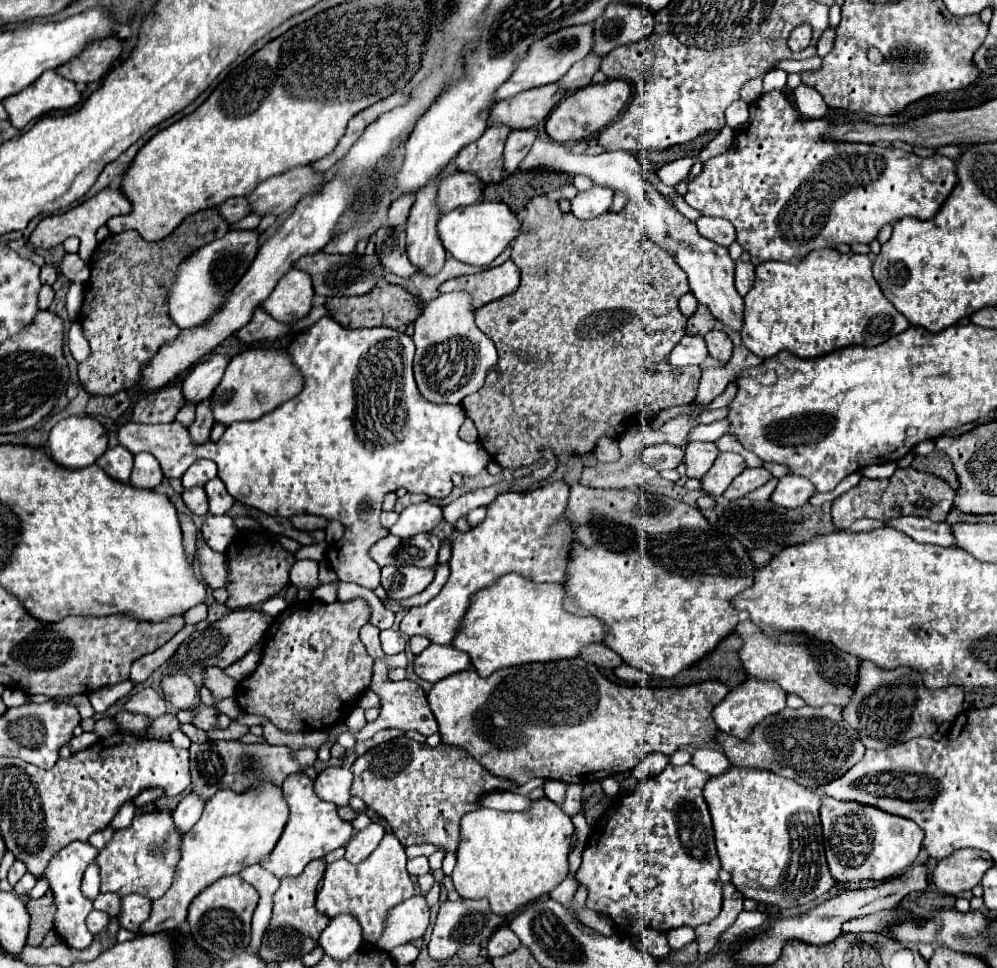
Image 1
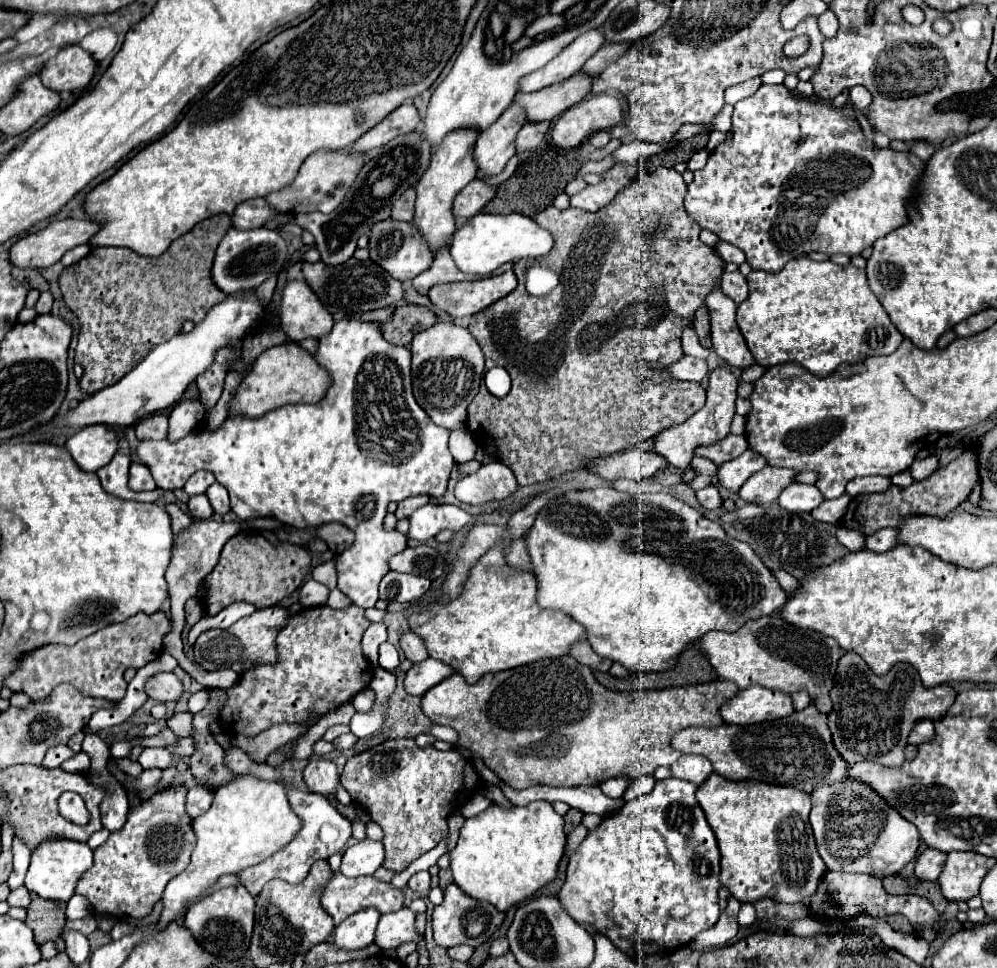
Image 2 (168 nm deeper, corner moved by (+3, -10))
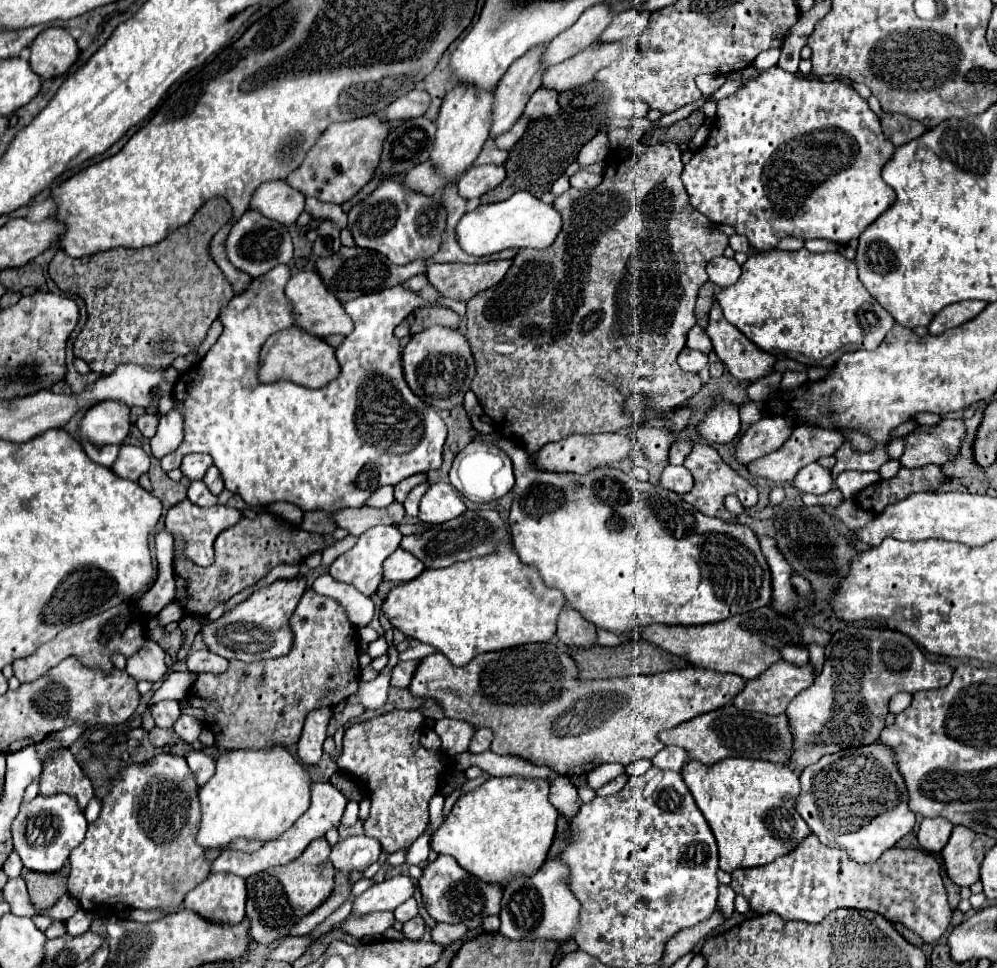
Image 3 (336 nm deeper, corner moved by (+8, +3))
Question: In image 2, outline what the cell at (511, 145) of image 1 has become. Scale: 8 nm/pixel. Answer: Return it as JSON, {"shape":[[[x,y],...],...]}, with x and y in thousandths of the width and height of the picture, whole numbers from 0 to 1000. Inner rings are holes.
{"shape":[[[541,125],[541,127],[527,127],[525,133],[519,139],[519,156],[539,154],[541,148],[551,139],[553,125]]]}

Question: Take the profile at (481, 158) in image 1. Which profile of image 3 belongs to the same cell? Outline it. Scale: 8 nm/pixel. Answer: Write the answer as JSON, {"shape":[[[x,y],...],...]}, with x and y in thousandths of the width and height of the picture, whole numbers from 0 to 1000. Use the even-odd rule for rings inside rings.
{"shape":[[[540,48],[520,60],[512,68],[512,72],[502,83],[499,91],[495,93],[495,110],[493,110],[493,130],[491,143],[499,143],[502,138],[510,136],[518,124],[524,120],[528,105],[532,99],[542,91],[542,81],[546,76],[544,62],[546,48]]]}

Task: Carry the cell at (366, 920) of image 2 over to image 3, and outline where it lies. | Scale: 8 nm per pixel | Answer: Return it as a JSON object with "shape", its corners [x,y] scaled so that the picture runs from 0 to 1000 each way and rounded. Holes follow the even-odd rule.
{"shape":[[[395,905],[381,913],[375,913],[363,921],[353,934],[353,946],[367,946],[381,940],[395,940],[407,932],[415,921],[415,911],[409,905]]]}

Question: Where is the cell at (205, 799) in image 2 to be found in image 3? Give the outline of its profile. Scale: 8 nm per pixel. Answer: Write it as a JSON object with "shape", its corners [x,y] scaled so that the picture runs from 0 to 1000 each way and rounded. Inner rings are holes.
{"shape":[[[191,777],[187,781],[187,787],[189,787],[189,791],[191,791],[191,795],[193,795],[193,800],[195,800],[201,814],[215,802],[217,787],[211,781],[201,779],[201,777]]]}

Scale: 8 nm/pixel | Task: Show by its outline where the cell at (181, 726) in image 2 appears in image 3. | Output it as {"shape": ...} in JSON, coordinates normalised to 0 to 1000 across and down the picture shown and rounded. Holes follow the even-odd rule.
{"shape":[[[164,723],[152,727],[152,742],[158,752],[173,752],[177,742],[181,742],[183,733],[177,723]]]}

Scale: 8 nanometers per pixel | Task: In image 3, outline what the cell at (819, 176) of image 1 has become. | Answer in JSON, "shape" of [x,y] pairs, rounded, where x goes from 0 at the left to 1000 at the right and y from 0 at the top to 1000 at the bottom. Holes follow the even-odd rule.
{"shape":[[[776,68],[776,70],[764,72],[764,76],[760,76],[752,85],[748,85],[734,99],[720,105],[718,122],[712,128],[712,140],[710,140],[706,153],[696,157],[694,165],[686,171],[684,188],[692,202],[692,211],[700,219],[704,219],[714,229],[736,233],[738,242],[748,244],[752,250],[752,256],[758,260],[770,260],[770,258],[778,256],[780,248],[784,248],[786,244],[796,244],[796,246],[804,246],[804,248],[828,246],[828,248],[837,248],[841,252],[851,252],[855,246],[861,246],[865,242],[865,238],[871,236],[871,231],[875,231],[881,223],[885,223],[899,209],[895,194],[885,186],[885,174],[889,171],[889,167],[895,163],[897,157],[899,157],[899,151],[887,140],[879,118],[873,114],[871,105],[867,101],[863,101],[861,95],[853,87],[849,87],[849,85],[828,87],[828,85],[814,83],[814,81],[802,81],[798,76],[786,74],[784,70]]]}

